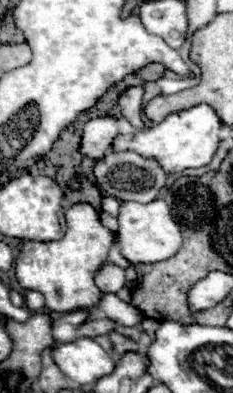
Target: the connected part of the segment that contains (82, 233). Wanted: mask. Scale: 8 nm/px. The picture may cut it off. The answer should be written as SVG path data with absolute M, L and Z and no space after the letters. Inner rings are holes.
M74 204L66 210L68 230L58 242L24 242L16 258L16 280L24 290L42 292L46 308L52 312L72 312L94 308L102 292L94 284L98 268L106 262L114 234L106 230L98 212L90 204Z

